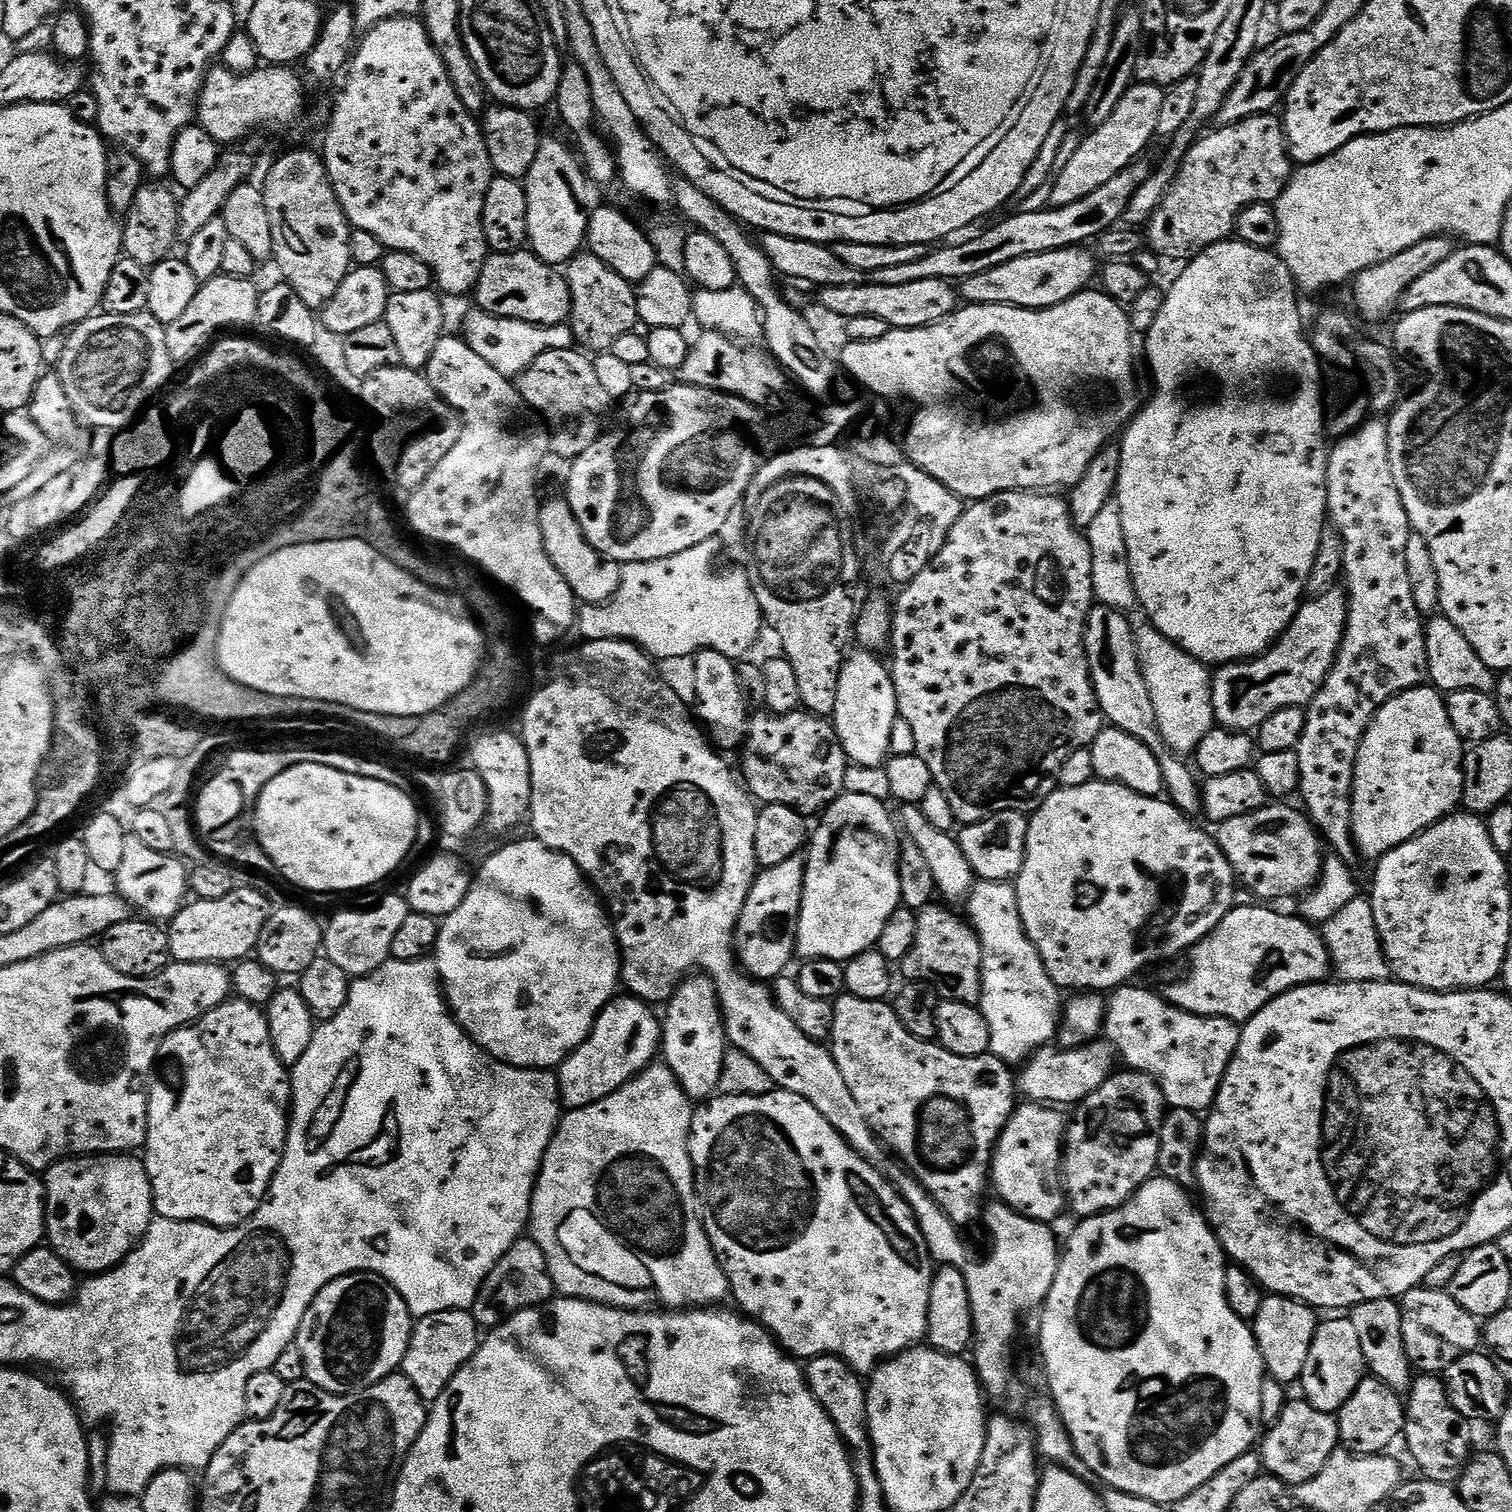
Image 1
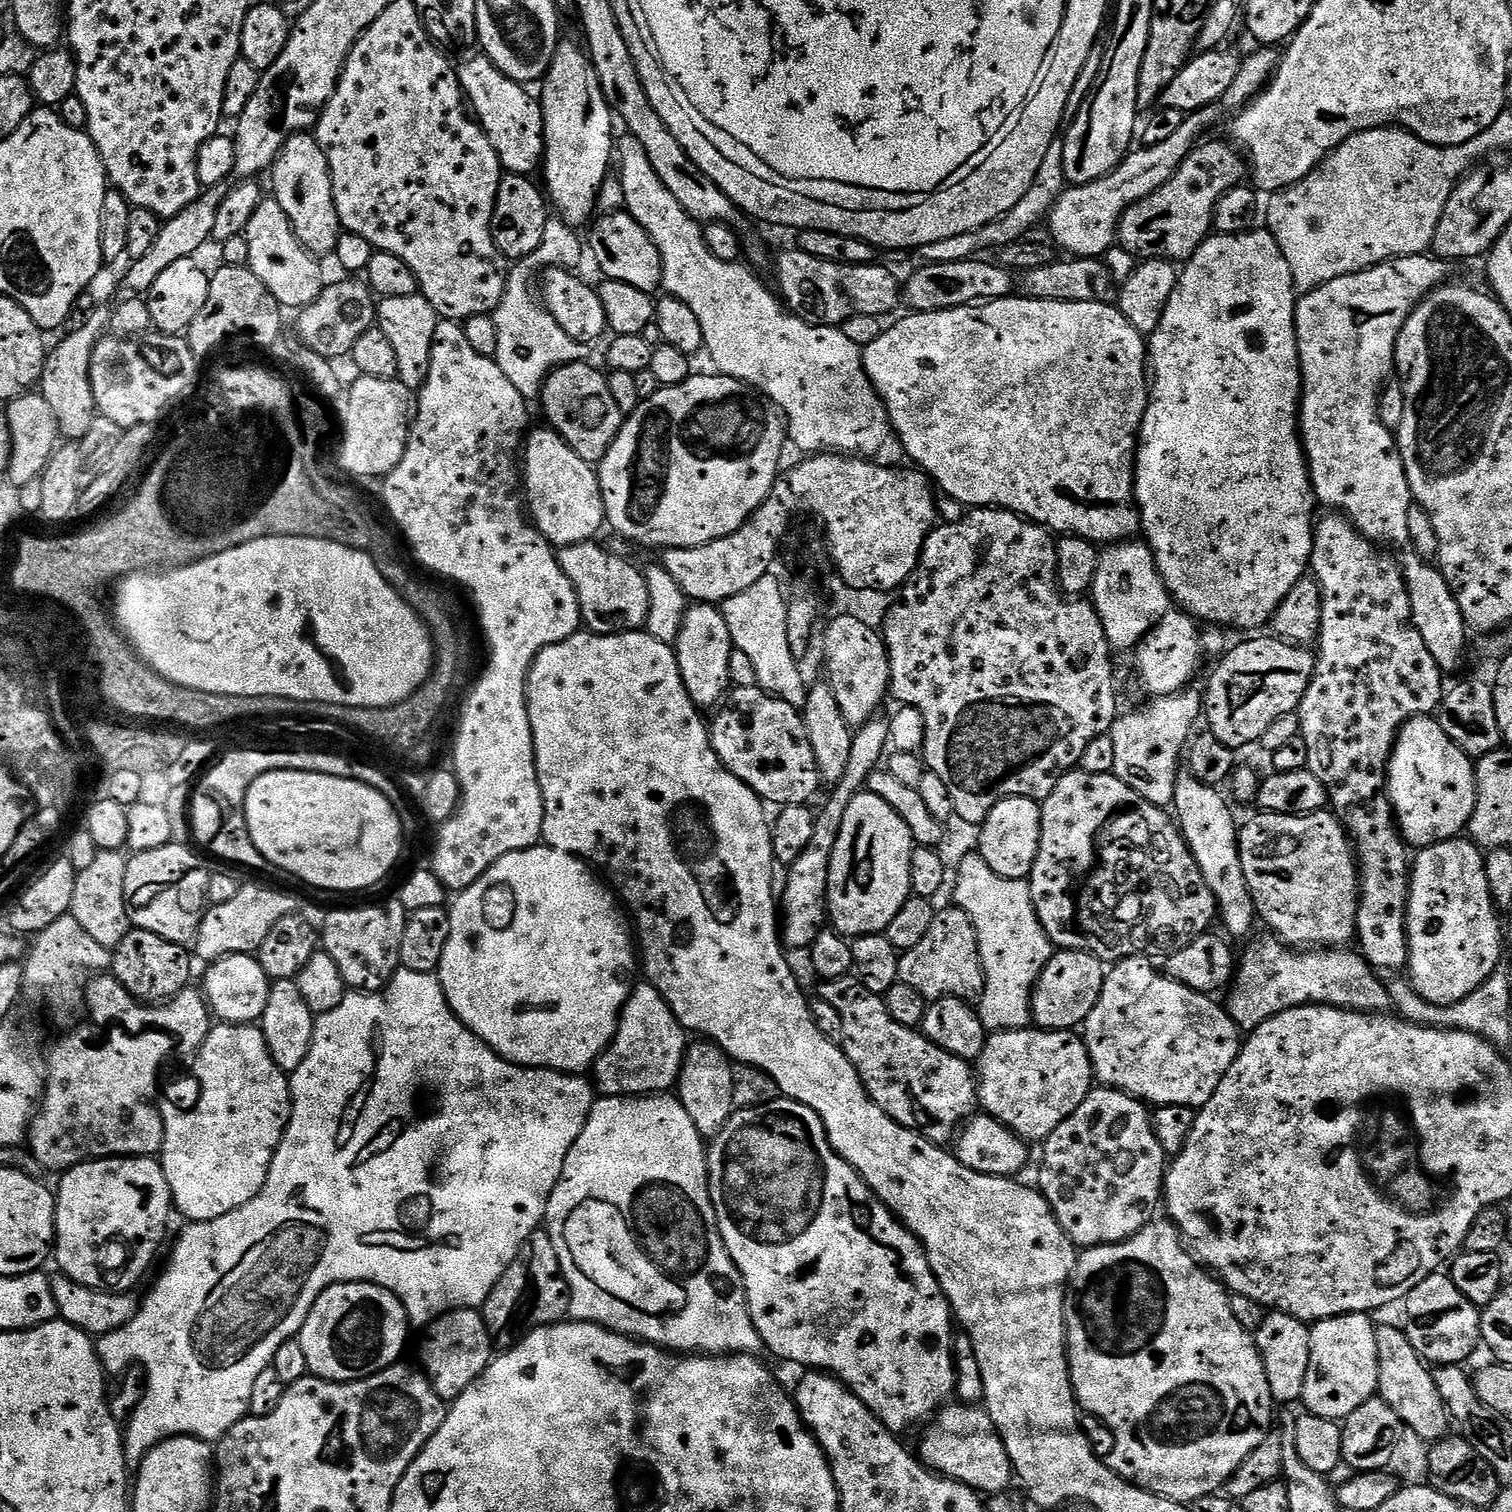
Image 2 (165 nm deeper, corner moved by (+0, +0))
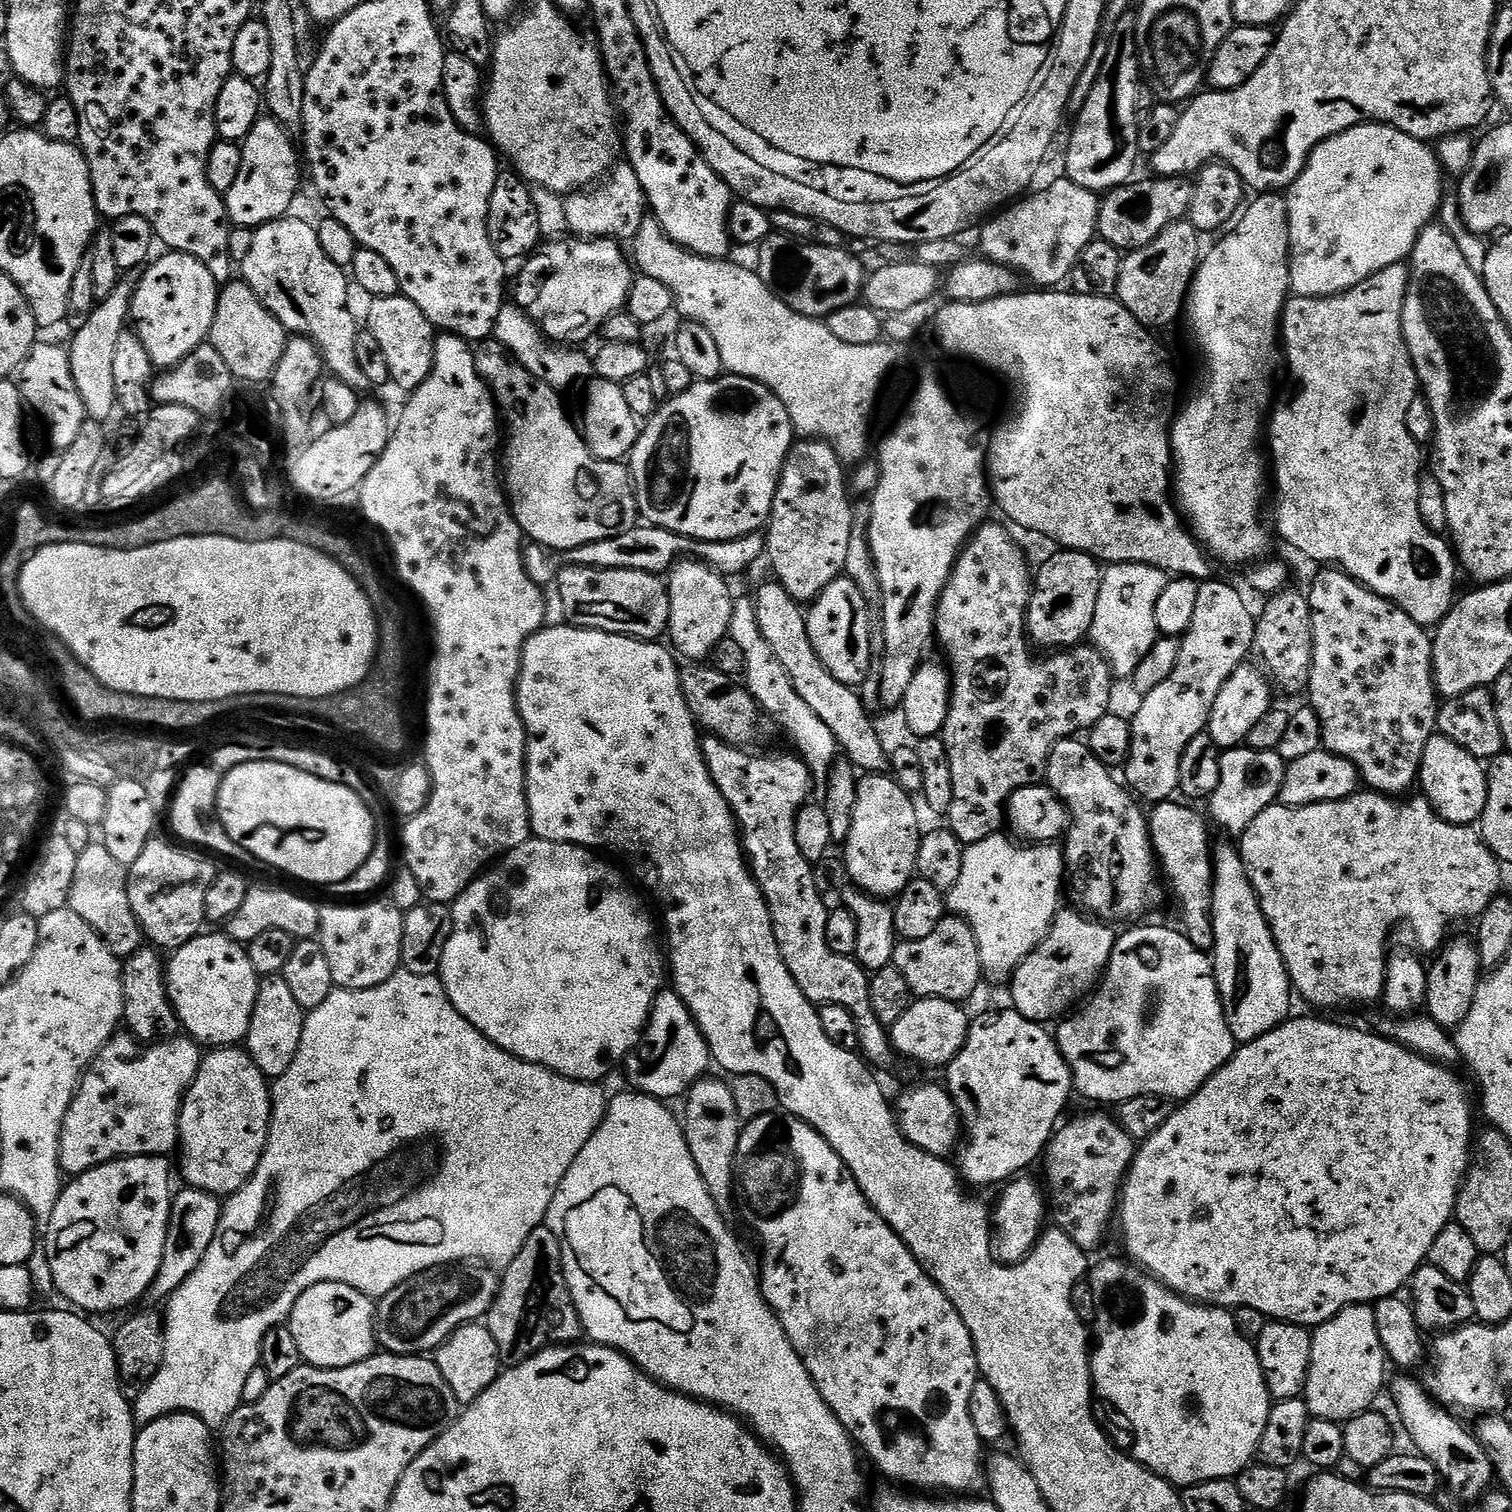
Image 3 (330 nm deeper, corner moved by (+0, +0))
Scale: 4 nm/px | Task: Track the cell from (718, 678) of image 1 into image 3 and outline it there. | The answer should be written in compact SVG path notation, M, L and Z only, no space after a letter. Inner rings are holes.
M680 558L677 559L676 563L672 565L671 568L668 569L666 573L666 583L668 585L668 597L670 598L670 618L668 619L668 631L666 633L667 639L672 639L671 647L675 649L677 653L688 662L704 662L709 659L712 655L712 651L714 650L714 646L718 646L718 642L722 642L722 638L726 635L729 635L730 629L732 627L732 605L734 603L734 595L732 596L732 592L728 589L729 581L723 576L720 572L715 572L709 564L704 564L700 560L695 558Z

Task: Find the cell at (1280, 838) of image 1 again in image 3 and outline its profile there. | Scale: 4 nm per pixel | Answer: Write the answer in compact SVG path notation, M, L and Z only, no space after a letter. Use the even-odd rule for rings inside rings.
M1357 790L1352 796L1347 796L1345 800L1335 800L1334 802L1322 802L1321 804L1315 804L1314 806L1302 806L1301 808L1288 808L1282 803L1271 804L1266 810L1262 810L1262 814L1258 814L1258 818L1254 818L1254 822L1250 822L1250 826L1239 837L1238 847L1240 850L1240 857L1242 862L1246 866L1246 874L1250 878L1250 882L1254 886L1256 891L1256 897L1260 900L1260 905L1264 911L1264 917L1268 919L1268 925L1272 931L1272 937L1276 939L1276 945L1278 950L1282 954L1284 959L1284 965L1288 971L1288 978L1292 981L1292 987L1308 1004L1313 1004L1316 1008L1344 1008L1347 1004L1368 1004L1371 1000L1379 1001L1384 995L1384 971L1388 965L1388 954L1390 951L1390 943L1388 944L1388 935L1395 930L1399 924L1409 924L1412 927L1412 936L1416 939L1415 947L1419 949L1421 953L1429 952L1429 954L1435 954L1444 947L1446 941L1449 939L1450 933L1448 933L1448 927L1451 924L1456 924L1459 920L1468 920L1471 918L1479 918L1481 914L1486 910L1486 906L1490 906L1490 902L1495 900L1497 896L1501 895L1502 888L1500 888L1500 868L1502 869L1501 861L1497 860L1496 855L1493 854L1487 846L1485 846L1483 840L1480 839L1479 831L1475 827L1465 826L1463 824L1451 824L1443 820L1438 813L1432 810L1432 807L1428 805L1428 801L1424 799L1423 795L1416 794L1413 800L1405 799L1401 802L1399 799L1390 796L1381 796L1380 793L1371 790Z

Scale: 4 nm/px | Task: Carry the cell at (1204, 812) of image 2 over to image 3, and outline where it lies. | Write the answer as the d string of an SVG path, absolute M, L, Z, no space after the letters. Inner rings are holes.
M1235 843L1215 845L1212 852L1212 933L1214 934L1214 967L1216 969L1216 985L1220 991L1220 1000L1224 1003L1224 1013L1226 1014L1226 1026L1230 1026L1230 1034L1241 1045L1249 1044L1252 1040L1262 1038L1262 1034L1266 1034L1270 1030L1274 1030L1279 1024L1289 1019L1292 1008L1292 996L1294 1000L1294 989L1292 981L1288 978L1288 971L1284 965L1282 954L1276 945L1276 939L1272 937L1272 931L1268 925L1268 919L1264 917L1264 911L1260 905L1260 900L1256 897L1254 886L1250 882L1250 878L1246 874L1246 866L1240 857L1239 847Z

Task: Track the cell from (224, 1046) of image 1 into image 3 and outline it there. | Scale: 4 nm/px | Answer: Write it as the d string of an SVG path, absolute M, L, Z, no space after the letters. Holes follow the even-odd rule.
M229 1046L218 1048L208 1053L200 1061L200 1069L194 1078L194 1082L188 1088L188 1093L184 1095L184 1104L180 1107L180 1142L178 1145L178 1157L180 1156L180 1172L184 1175L183 1183L189 1188L197 1188L203 1192L209 1192L212 1196L227 1198L236 1192L254 1174L258 1162L268 1145L268 1131L272 1125L272 1094L270 1091L270 1080L254 1066L254 1058L250 1058L247 1050L240 1046Z

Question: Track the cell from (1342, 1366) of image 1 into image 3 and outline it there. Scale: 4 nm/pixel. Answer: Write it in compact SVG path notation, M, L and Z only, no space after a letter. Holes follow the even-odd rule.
M1352 1304L1312 1332L1312 1361L1302 1399L1317 1420L1347 1422L1359 1412L1373 1407L1384 1384L1386 1357L1378 1342L1378 1326L1374 1326L1374 1310L1366 1304Z

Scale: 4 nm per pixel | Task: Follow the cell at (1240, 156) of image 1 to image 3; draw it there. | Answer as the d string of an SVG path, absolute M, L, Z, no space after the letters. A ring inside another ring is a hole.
M1184 178L1151 179L1129 182L1112 189L1101 199L1096 223L1099 239L1105 240L1119 250L1144 248L1150 242L1154 242L1154 238L1158 238L1162 230L1187 217L1192 184Z

